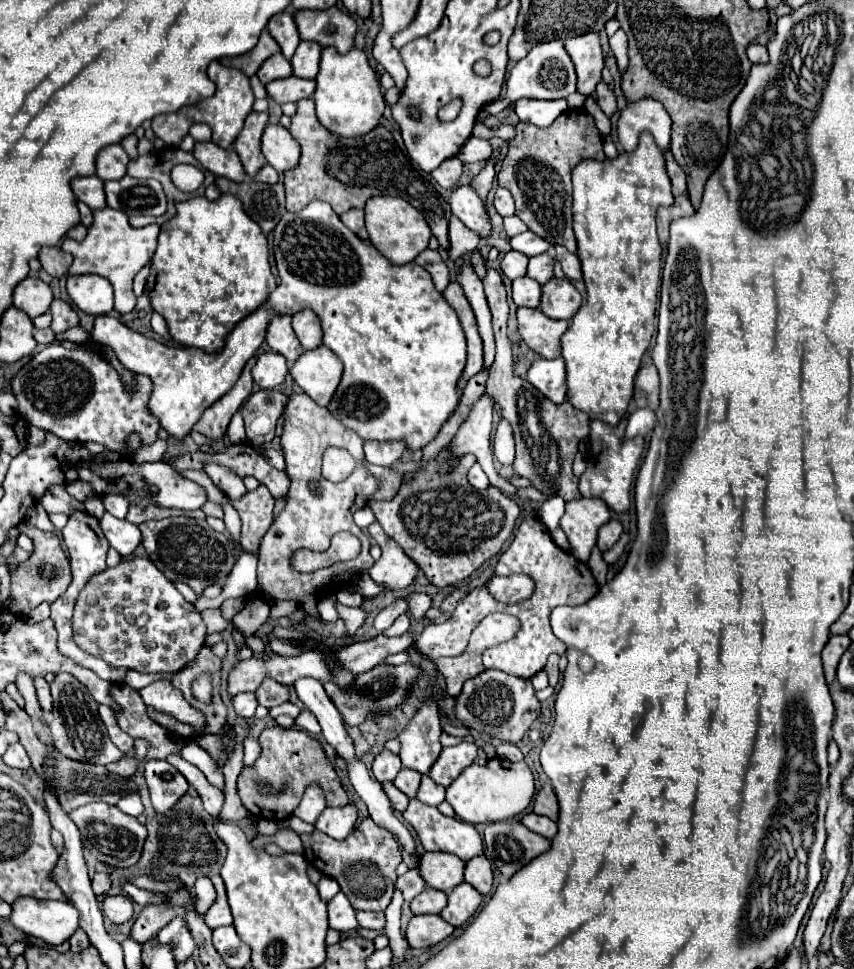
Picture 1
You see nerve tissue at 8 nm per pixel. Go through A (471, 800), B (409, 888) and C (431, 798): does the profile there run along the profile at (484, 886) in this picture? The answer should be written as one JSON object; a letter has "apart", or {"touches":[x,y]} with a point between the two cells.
{"A":"apart","B":"apart","C":"apart"}

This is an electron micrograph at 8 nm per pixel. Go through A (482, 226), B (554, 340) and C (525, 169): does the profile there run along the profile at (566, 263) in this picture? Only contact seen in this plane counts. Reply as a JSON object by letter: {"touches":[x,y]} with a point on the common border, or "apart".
{"A":"apart","B":"apart","C":{"touches":[566,248]}}

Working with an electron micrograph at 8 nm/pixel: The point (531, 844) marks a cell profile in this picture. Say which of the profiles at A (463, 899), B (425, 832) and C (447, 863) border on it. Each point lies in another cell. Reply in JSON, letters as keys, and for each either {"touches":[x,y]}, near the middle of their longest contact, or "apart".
{"A":"apart","B":{"touches":[484,843]},"C":"apart"}

